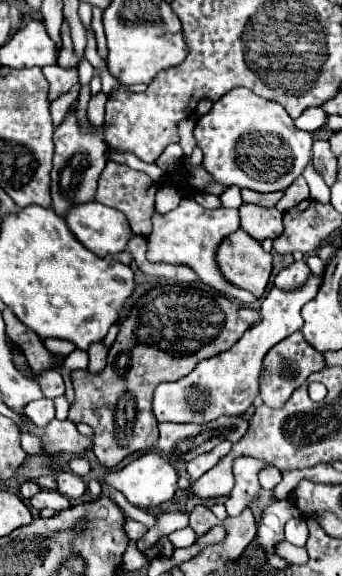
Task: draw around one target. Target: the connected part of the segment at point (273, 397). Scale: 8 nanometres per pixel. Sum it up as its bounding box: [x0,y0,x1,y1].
[260,332,324,408]

